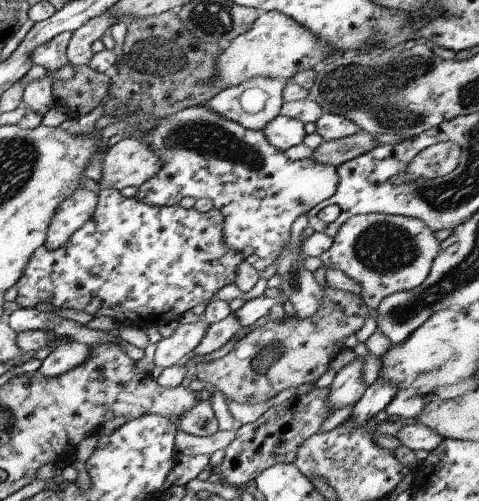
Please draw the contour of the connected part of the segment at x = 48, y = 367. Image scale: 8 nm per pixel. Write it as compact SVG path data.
M67 341L52 349L45 359L42 360L38 369L24 374L39 373L41 376L46 377L57 376L81 364L84 359L89 357L89 353L89 346L85 345L85 343Z

